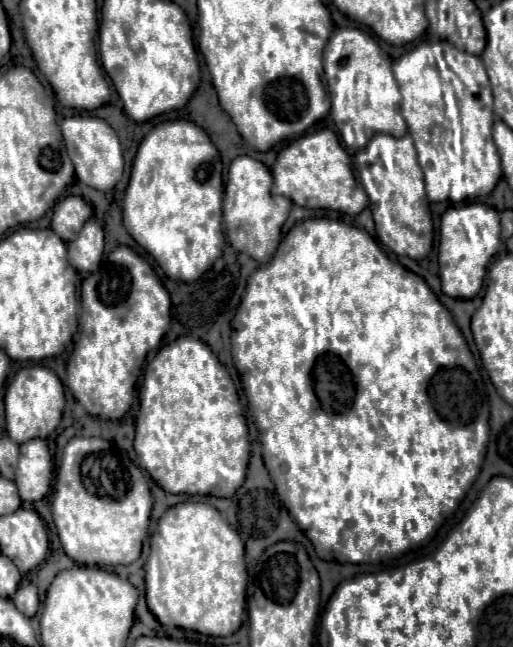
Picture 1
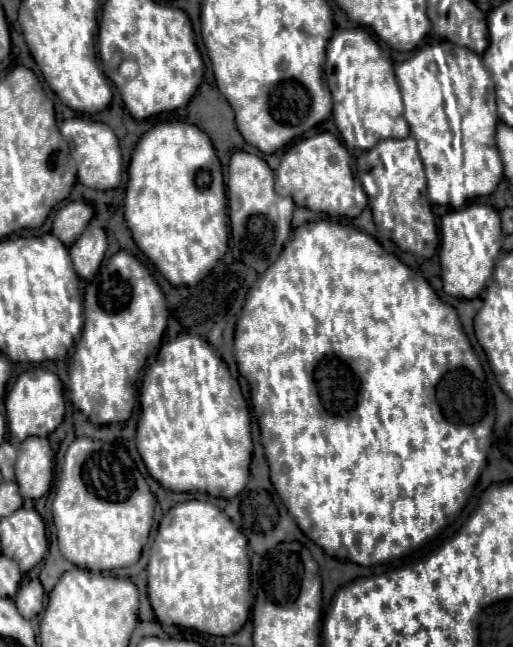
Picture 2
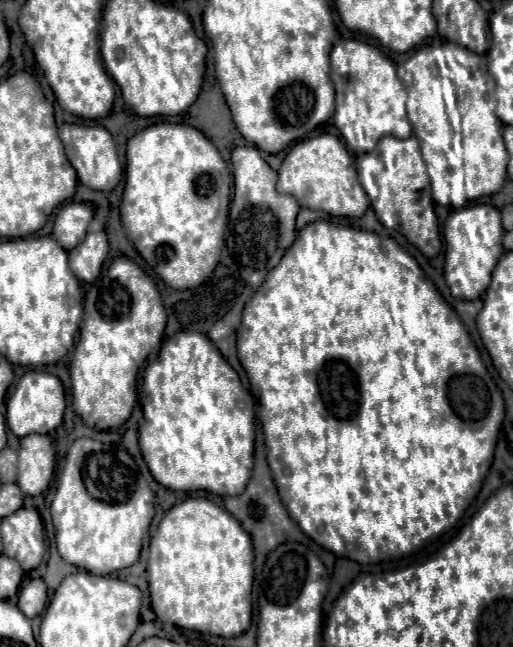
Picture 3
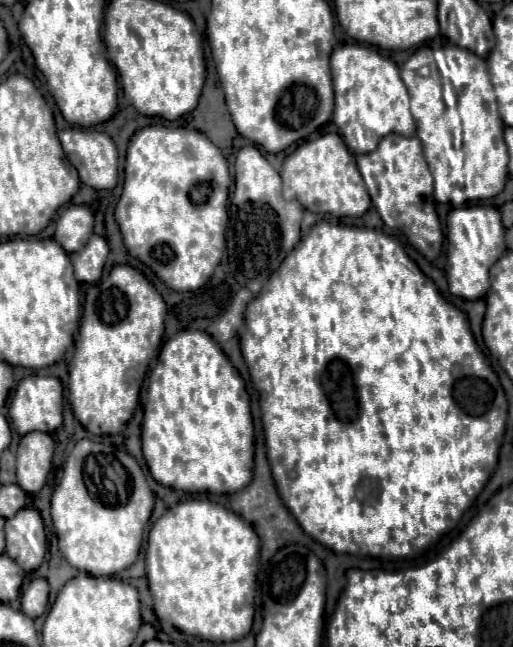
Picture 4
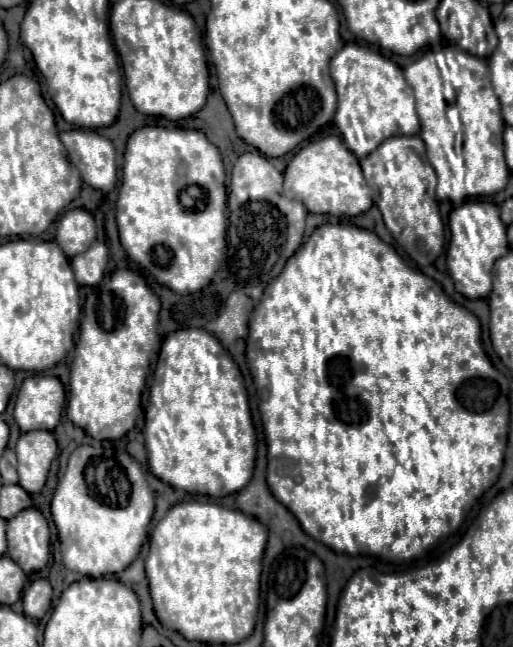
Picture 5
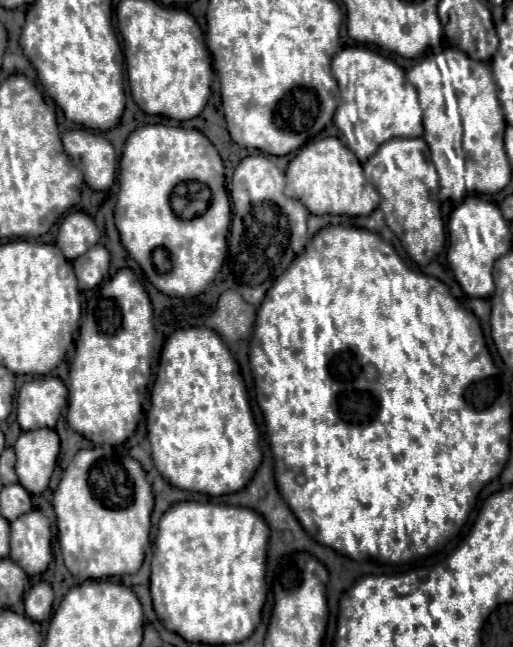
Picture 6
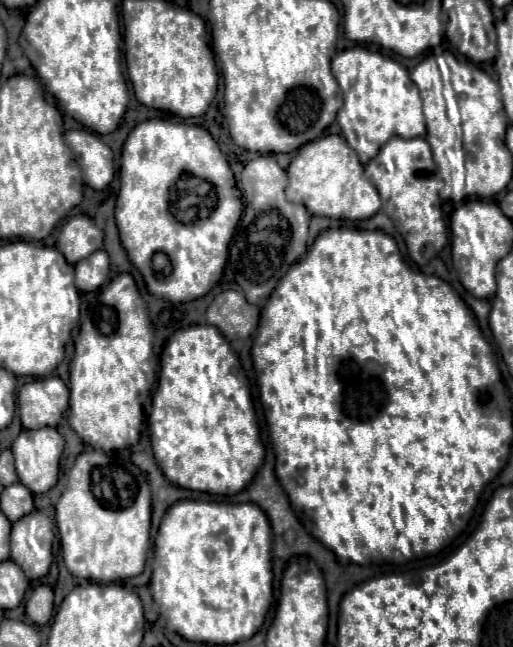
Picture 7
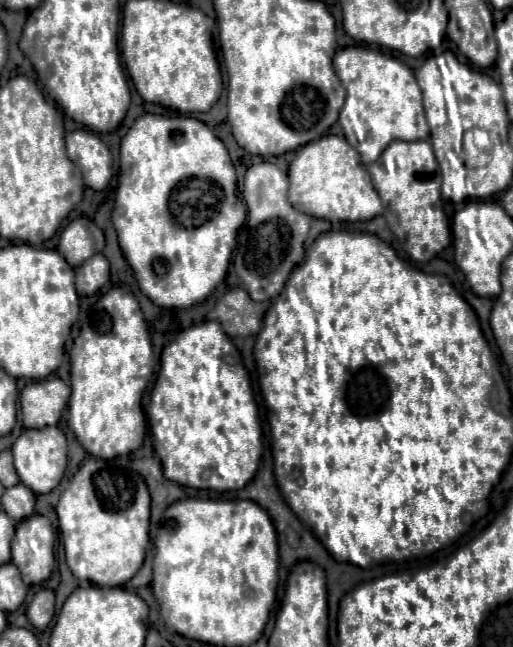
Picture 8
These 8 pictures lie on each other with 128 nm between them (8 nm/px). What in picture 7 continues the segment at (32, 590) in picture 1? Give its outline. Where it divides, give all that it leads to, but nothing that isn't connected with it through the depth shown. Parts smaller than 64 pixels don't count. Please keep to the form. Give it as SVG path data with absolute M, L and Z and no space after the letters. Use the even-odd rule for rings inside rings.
M40 584L38 588L34 588L32 596L26 602L26 616L30 622L42 626L52 618L54 612L54 592L50 586Z

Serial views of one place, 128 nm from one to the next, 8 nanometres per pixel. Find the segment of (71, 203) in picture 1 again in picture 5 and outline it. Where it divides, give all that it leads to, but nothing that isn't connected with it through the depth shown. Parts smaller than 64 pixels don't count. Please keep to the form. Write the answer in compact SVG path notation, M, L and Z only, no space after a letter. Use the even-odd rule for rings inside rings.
M72 208L58 220L56 244L64 250L68 258L86 252L94 238L96 238L96 226L88 210Z

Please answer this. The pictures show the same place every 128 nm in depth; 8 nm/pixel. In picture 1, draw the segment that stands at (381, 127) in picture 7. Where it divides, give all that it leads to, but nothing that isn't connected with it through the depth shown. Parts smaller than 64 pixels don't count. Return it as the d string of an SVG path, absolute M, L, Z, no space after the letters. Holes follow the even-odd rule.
M356 27L337 28L324 48L324 76L332 98L330 116L347 147L363 148L379 132L396 138L406 134L392 60L370 34Z

